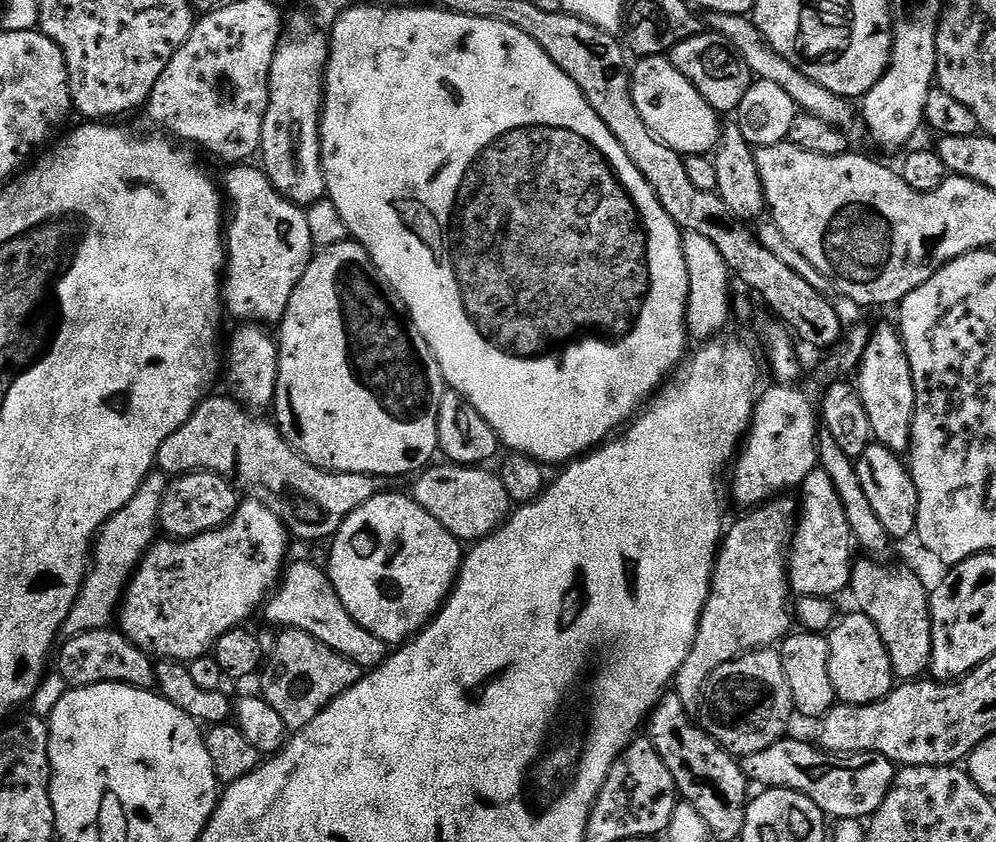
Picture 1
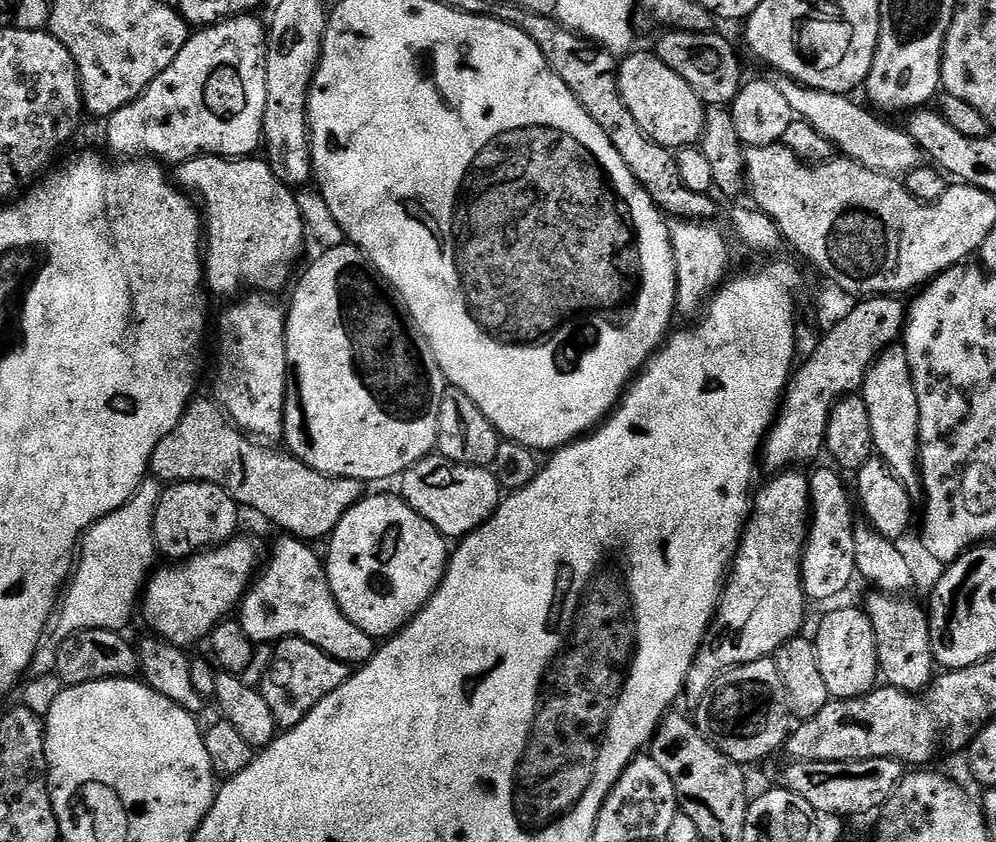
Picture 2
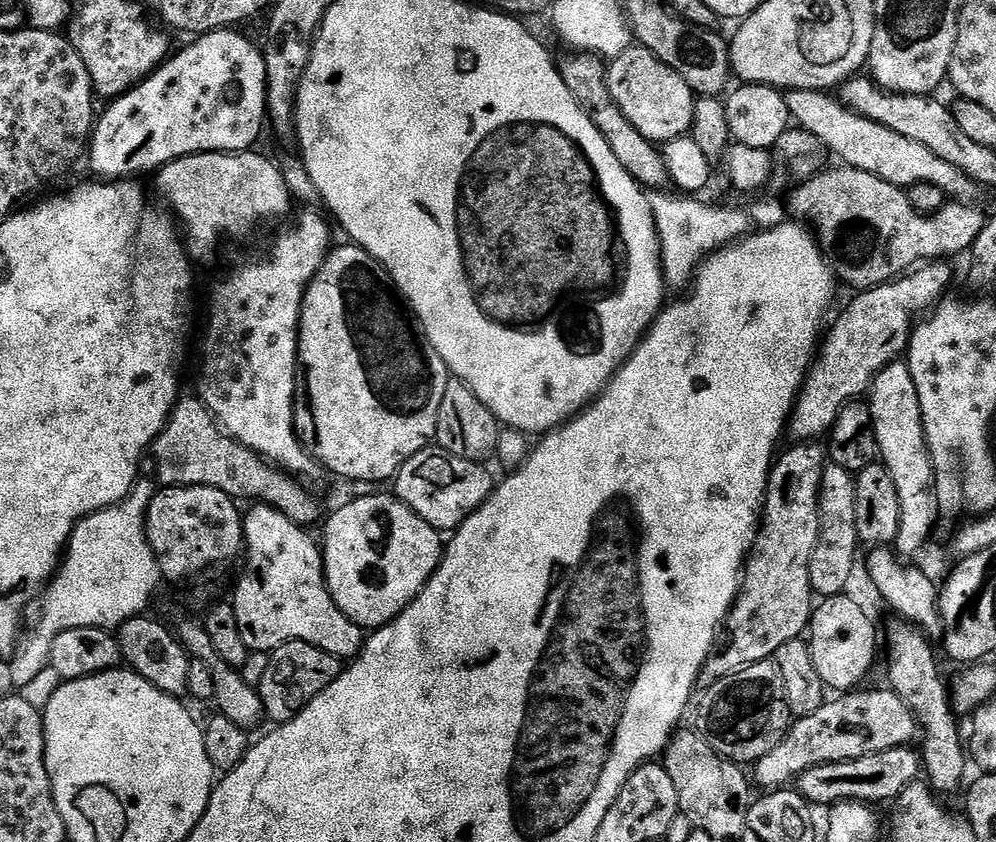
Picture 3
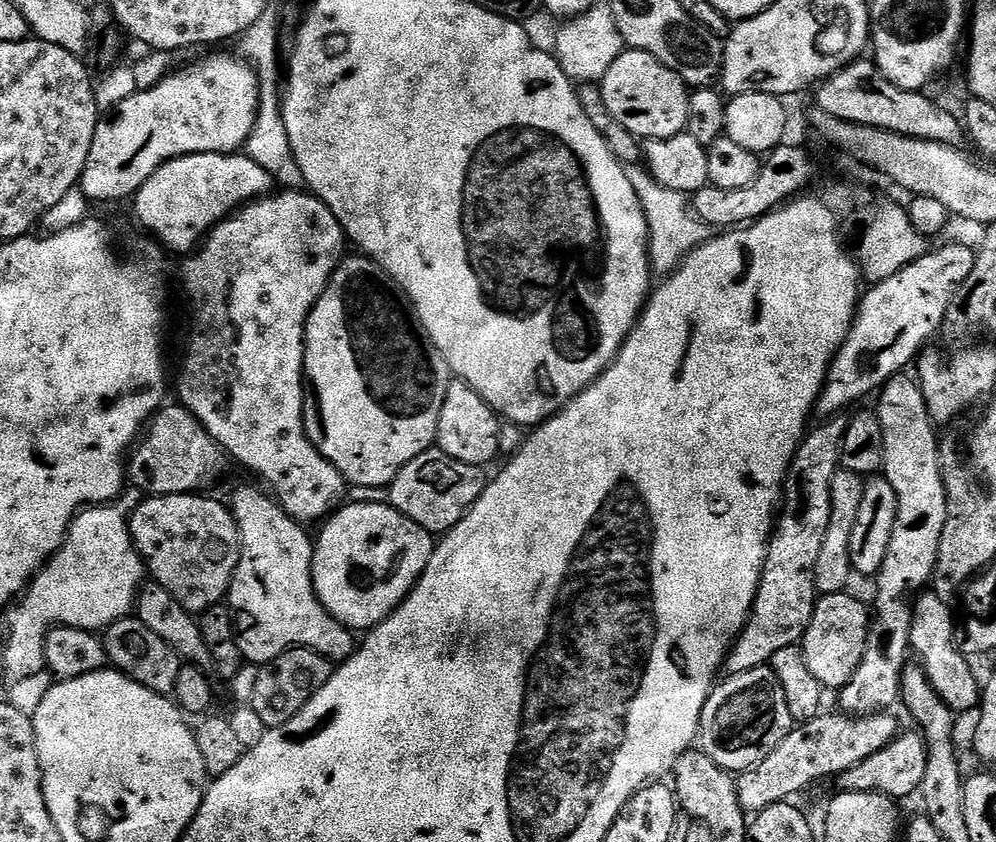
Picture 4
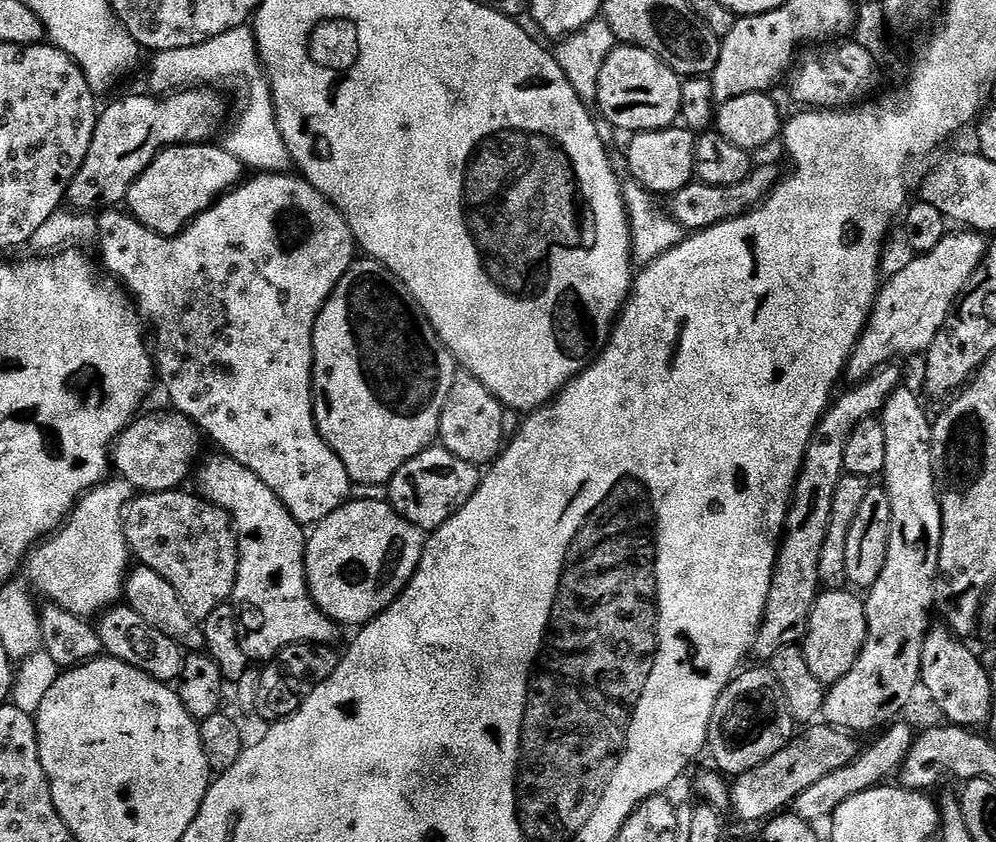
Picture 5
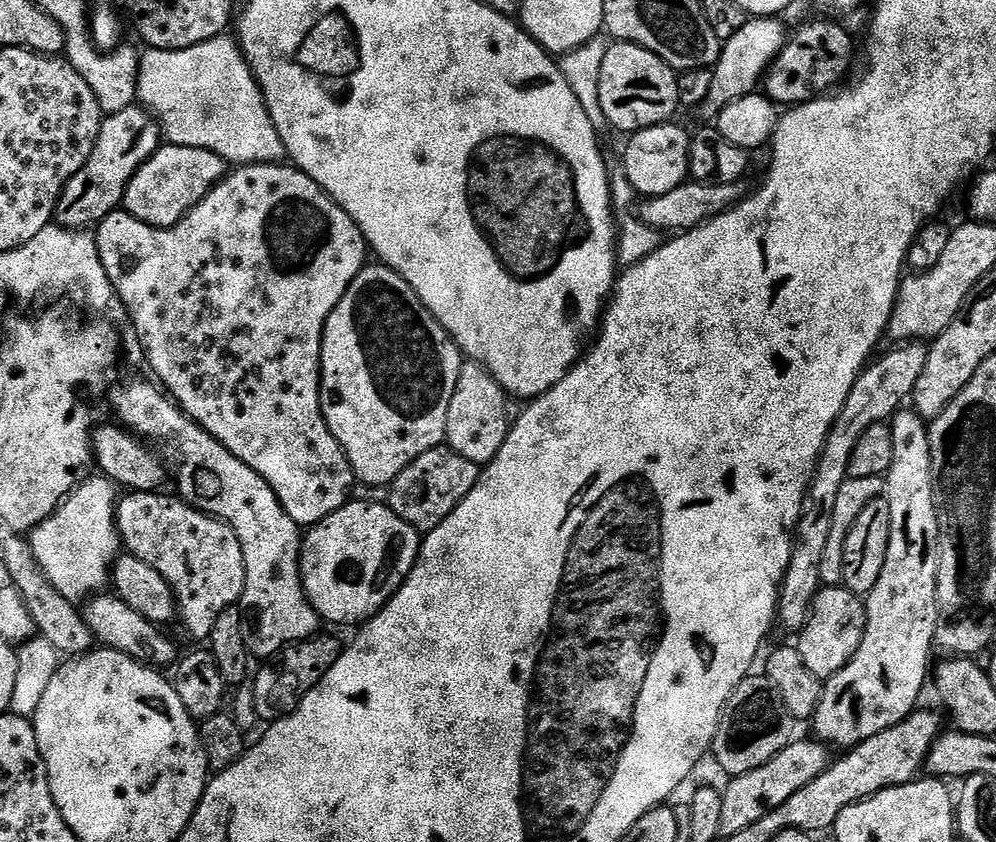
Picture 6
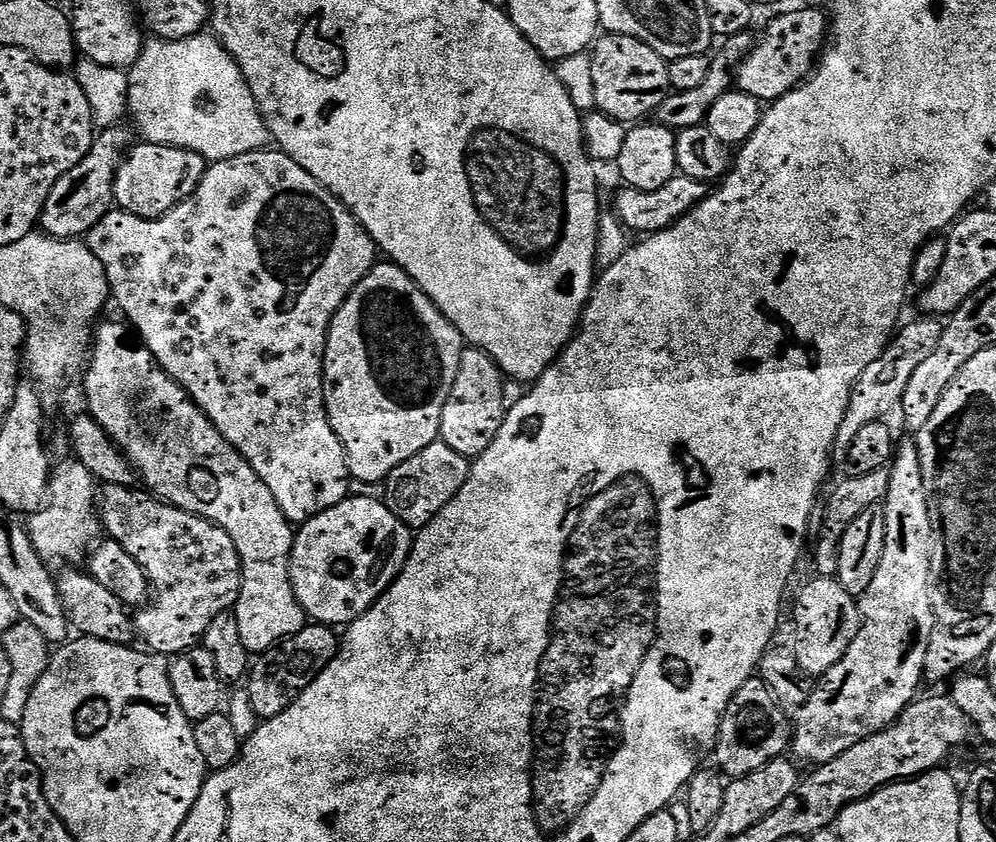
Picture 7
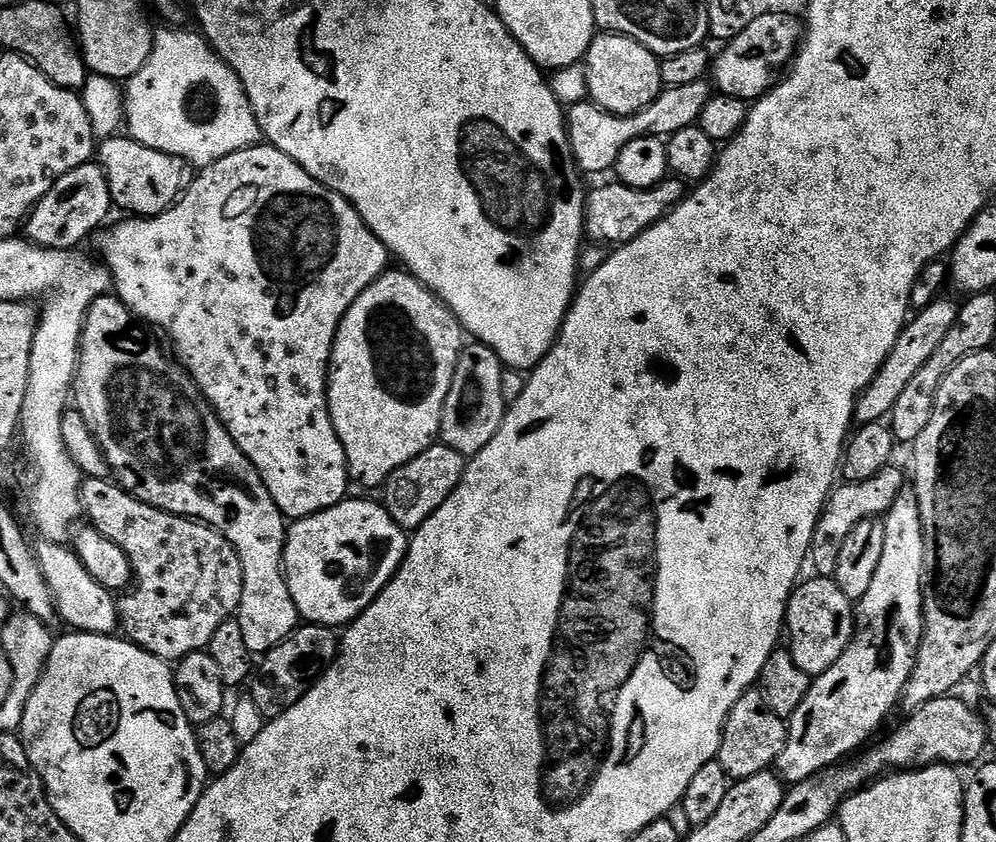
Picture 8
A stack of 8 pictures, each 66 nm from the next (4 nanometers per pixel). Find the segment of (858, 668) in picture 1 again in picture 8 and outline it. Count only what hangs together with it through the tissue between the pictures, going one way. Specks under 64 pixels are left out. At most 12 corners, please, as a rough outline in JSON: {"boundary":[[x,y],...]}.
{"boundary":[[832,578],[797,583],[786,640],[820,676],[850,646],[854,602]]}

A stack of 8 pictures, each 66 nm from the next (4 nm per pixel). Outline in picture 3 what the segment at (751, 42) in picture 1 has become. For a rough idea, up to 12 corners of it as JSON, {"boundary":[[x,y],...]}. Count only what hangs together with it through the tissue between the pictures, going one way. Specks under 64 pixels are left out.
{"boundary":[[787,93],[788,115],[841,165],[972,202],[978,185],[833,95]]}

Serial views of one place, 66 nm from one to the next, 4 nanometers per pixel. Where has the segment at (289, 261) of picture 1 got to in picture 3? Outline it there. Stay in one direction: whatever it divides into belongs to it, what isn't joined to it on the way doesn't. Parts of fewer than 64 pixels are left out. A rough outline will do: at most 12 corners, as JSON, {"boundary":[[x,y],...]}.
{"boundary":[[260,150],[183,156],[156,188],[192,258],[294,208]]}

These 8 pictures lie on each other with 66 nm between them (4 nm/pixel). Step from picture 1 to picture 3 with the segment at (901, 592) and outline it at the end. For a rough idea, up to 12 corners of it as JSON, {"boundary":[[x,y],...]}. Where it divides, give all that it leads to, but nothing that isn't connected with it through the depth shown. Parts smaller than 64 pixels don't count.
{"boundary":[[888,628],[887,687],[928,737],[926,783],[952,796],[969,767],[933,641]]}

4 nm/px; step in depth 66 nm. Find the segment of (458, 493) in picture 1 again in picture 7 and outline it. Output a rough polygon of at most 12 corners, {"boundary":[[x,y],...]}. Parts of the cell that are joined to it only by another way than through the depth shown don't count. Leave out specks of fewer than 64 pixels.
{"boundary":[[431,444],[388,475],[383,501],[422,529],[462,490],[469,457]]}

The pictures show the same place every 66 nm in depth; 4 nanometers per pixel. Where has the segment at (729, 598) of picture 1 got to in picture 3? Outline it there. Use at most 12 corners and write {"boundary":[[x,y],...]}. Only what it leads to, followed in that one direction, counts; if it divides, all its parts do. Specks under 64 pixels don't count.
{"boundary":[[826,452],[768,474],[760,528],[706,690],[771,661],[812,623]]}

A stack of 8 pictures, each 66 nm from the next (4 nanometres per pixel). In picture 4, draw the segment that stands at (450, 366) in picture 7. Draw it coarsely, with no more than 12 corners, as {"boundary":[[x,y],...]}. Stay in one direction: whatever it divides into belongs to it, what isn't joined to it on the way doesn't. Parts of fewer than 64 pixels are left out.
{"boundary":[[341,259],[304,429],[349,485],[436,444],[454,377],[407,294]]}

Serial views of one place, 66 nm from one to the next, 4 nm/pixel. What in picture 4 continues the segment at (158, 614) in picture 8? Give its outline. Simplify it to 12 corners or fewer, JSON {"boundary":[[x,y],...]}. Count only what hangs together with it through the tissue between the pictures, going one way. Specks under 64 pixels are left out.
{"boundary":[[141,499],[128,529],[147,575],[190,613],[227,597],[231,507]]}

